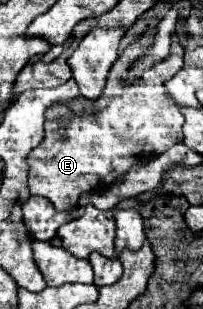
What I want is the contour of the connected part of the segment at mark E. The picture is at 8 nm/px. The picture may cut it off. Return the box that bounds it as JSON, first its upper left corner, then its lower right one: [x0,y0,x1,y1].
[28,28,184,210]

